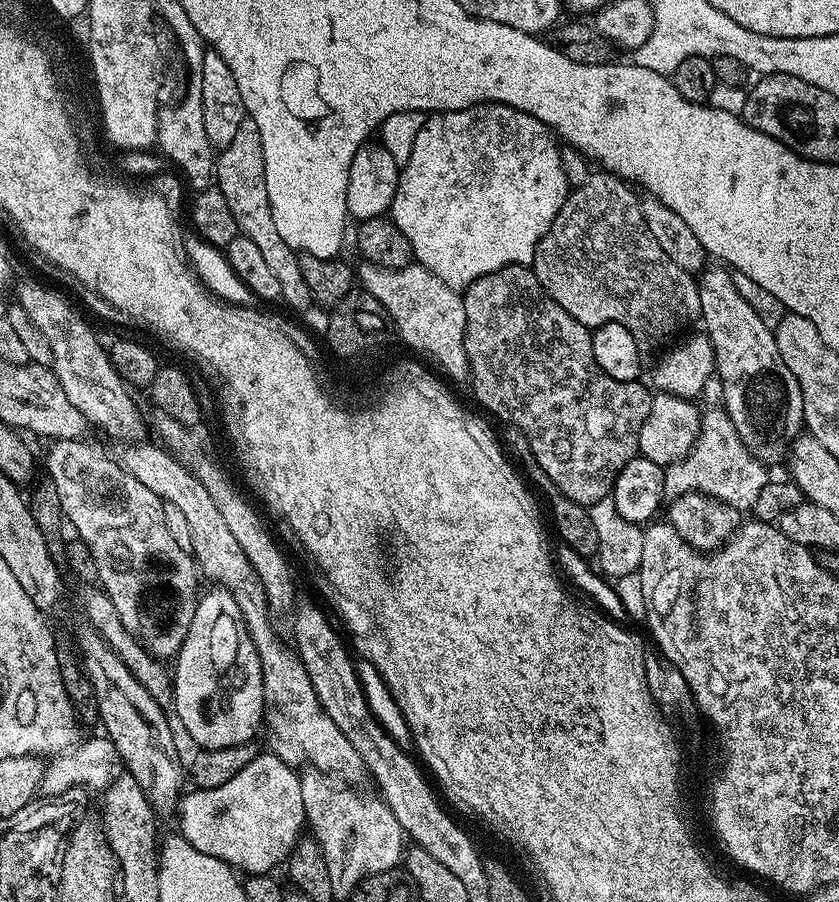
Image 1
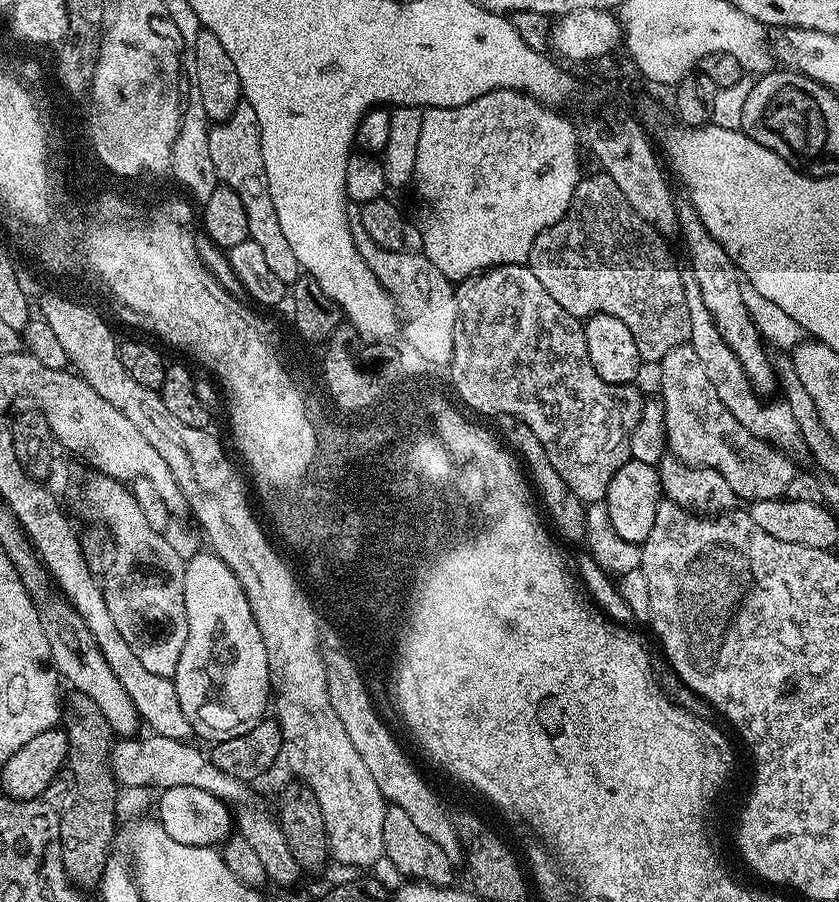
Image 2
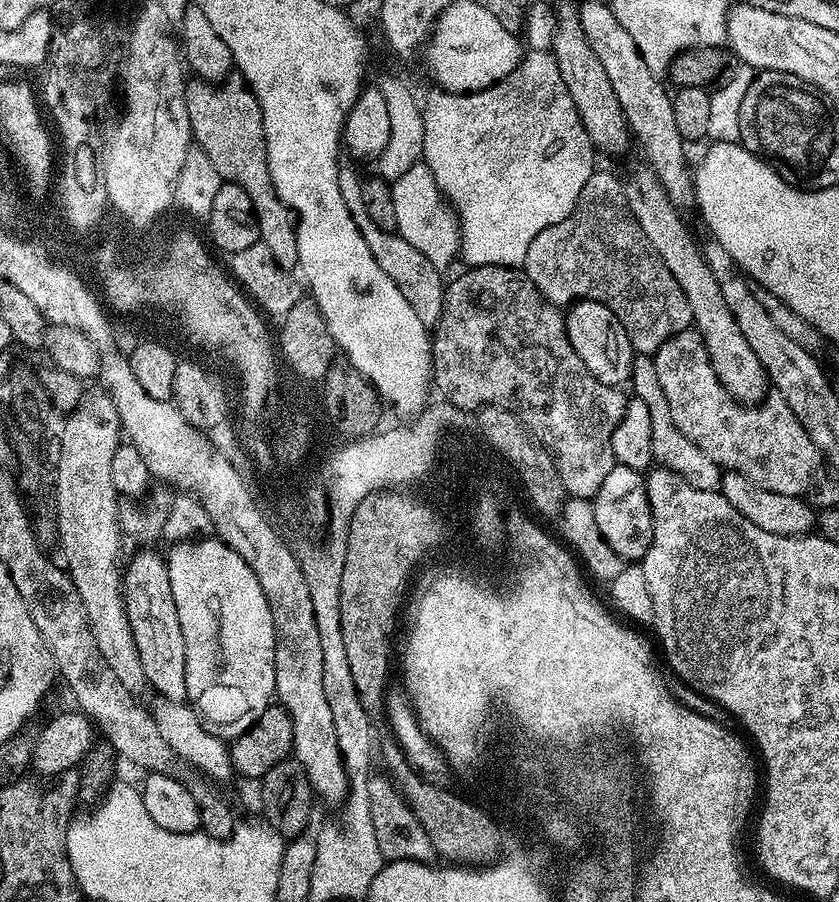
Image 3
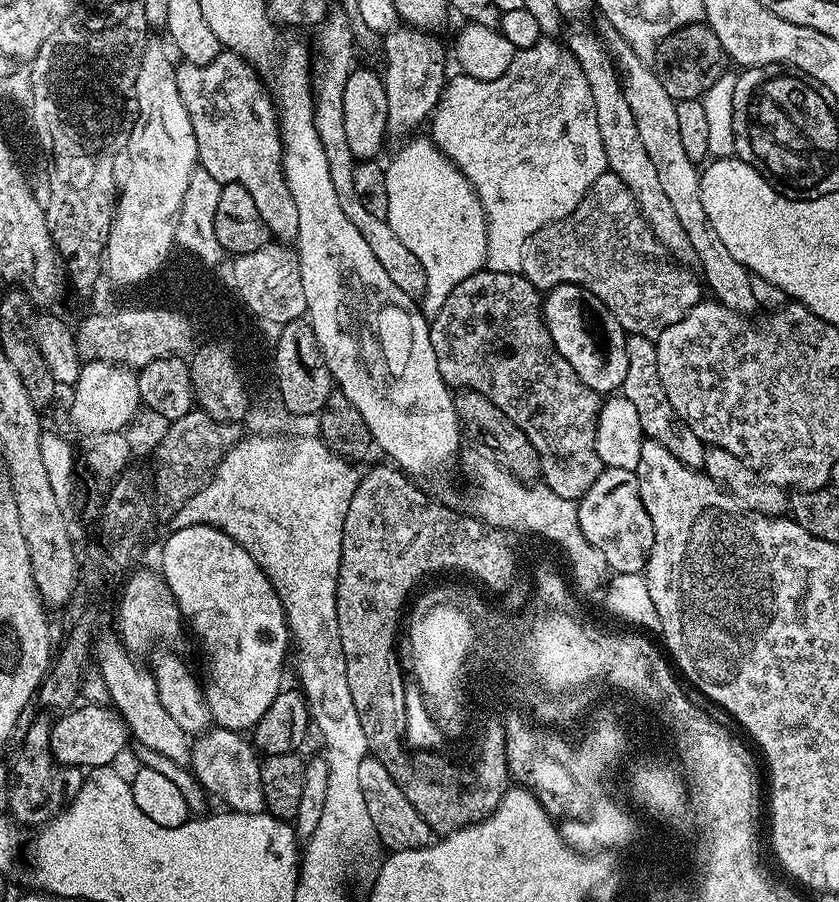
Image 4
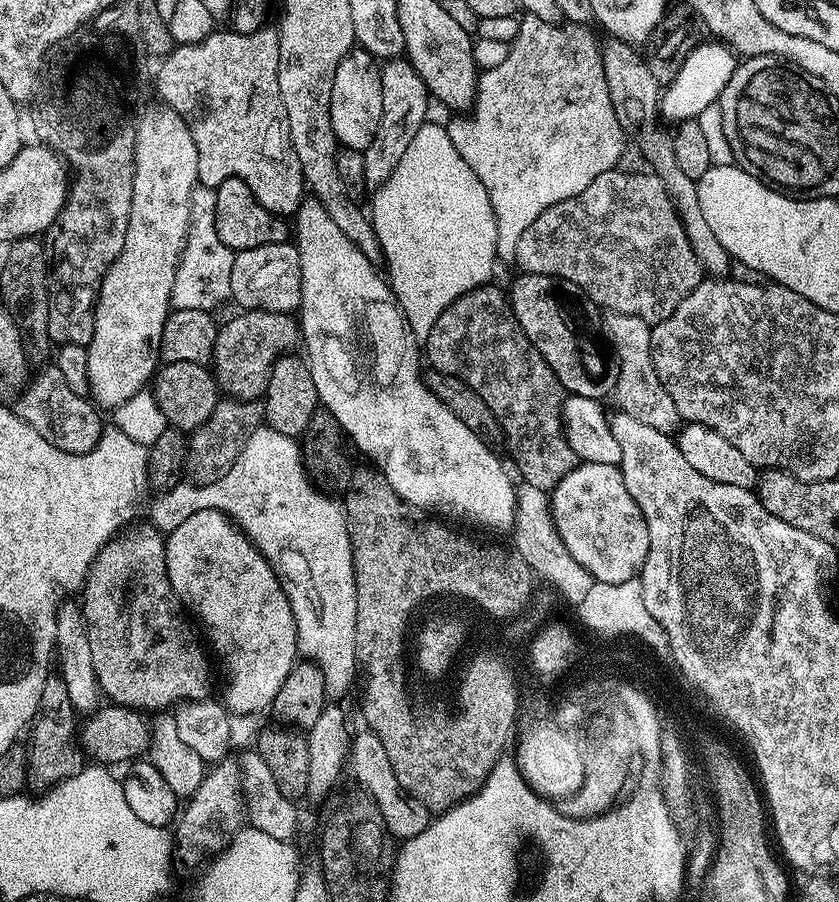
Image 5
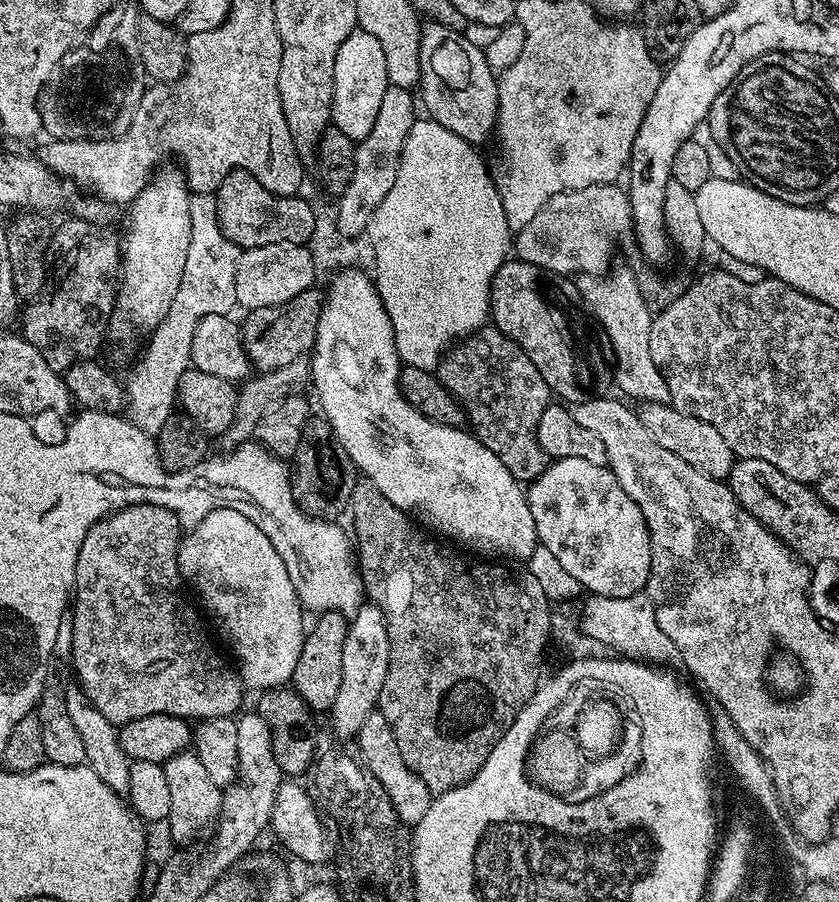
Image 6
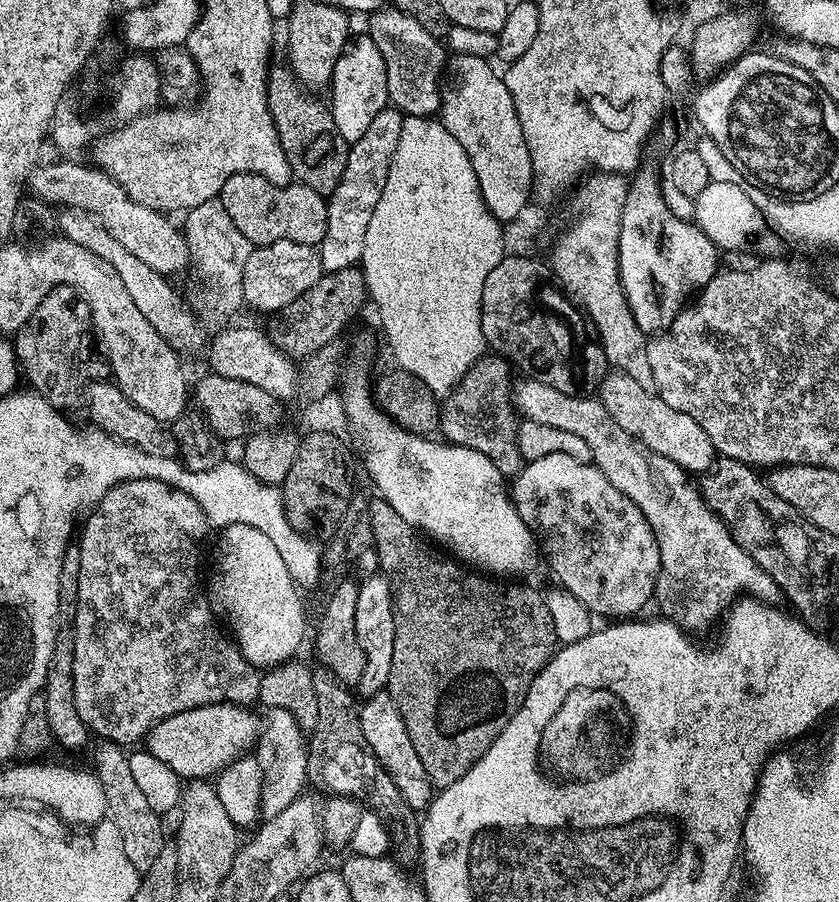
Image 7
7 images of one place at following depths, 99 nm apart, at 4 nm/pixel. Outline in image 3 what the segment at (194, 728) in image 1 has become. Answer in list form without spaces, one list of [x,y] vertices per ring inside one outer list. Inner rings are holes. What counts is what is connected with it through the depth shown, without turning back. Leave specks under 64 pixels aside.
[[[193,538],[173,543],[169,552],[166,552],[168,569],[170,570],[170,594],[174,594],[174,606],[178,606],[178,626],[182,626],[182,642],[186,646],[186,690],[188,691],[187,703],[196,709],[196,715],[204,722],[204,728],[210,734],[220,737],[225,742],[236,739],[238,734],[245,732],[273,703],[276,683],[274,682],[274,650],[276,649],[276,631],[274,618],[270,614],[270,602],[266,602],[266,594],[262,594],[262,586],[254,570],[230,546],[226,546],[219,538]]]

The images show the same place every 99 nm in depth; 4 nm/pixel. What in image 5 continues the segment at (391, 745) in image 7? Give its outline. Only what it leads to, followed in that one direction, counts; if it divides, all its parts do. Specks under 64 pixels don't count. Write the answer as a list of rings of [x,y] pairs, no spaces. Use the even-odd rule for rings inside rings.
[[[361,730],[355,733],[350,742],[350,772],[356,775],[356,780],[361,784],[363,791],[376,801],[378,810],[388,827],[389,836],[403,842],[422,834],[430,823],[428,807],[418,802],[398,782],[398,774],[394,774],[394,766],[390,766],[390,757],[386,754],[382,741],[376,732]]]

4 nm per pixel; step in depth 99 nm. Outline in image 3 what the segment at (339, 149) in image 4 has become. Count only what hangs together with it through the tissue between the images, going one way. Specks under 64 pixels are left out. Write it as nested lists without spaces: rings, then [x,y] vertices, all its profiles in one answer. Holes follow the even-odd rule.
[[[344,162],[340,165],[340,173],[338,174],[338,186],[342,190],[342,202],[346,202],[346,210],[350,210],[350,218],[354,218],[354,226],[358,226],[358,230],[362,234],[362,238],[366,238],[366,246],[370,246],[370,254],[374,254],[374,262],[378,262],[378,266],[382,266],[382,270],[386,270],[386,274],[394,282],[394,286],[398,286],[398,290],[402,290],[406,302],[410,302],[410,306],[414,306],[414,310],[418,314],[418,318],[422,318],[422,322],[426,325],[435,325],[442,314],[442,306],[444,305],[444,289],[446,280],[441,269],[430,262],[430,258],[426,258],[426,254],[422,254],[422,250],[414,250],[414,246],[410,246],[410,242],[406,242],[406,238],[402,238],[396,232],[387,232],[382,230],[382,226],[378,226],[378,222],[374,222],[374,218],[370,218],[370,214],[366,210],[366,202],[362,202],[362,180],[356,177],[357,165],[352,162]]]

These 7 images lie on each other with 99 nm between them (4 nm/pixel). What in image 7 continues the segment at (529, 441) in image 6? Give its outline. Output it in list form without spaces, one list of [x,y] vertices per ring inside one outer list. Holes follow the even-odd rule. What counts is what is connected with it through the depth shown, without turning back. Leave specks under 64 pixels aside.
[[[485,354],[477,360],[458,386],[443,397],[440,409],[439,435],[447,443],[466,446],[486,454],[498,466],[505,478],[514,478],[524,468],[525,461],[516,441],[517,413],[514,411],[513,369],[507,360],[495,354]]]

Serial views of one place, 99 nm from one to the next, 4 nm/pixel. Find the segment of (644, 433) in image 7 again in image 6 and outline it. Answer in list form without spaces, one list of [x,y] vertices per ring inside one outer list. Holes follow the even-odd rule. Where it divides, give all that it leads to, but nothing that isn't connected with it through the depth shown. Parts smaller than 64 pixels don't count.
[[[645,403],[641,408],[644,409],[639,409],[639,418],[646,430],[650,430],[650,438],[654,438],[654,442],[658,442],[662,450],[678,454],[682,462],[690,462],[690,466],[716,480],[727,481],[731,477],[737,457],[730,450],[730,446],[726,446],[726,438],[722,438],[722,434],[718,434],[718,430],[714,430],[710,422],[702,422],[702,418],[680,412],[671,403]]]

